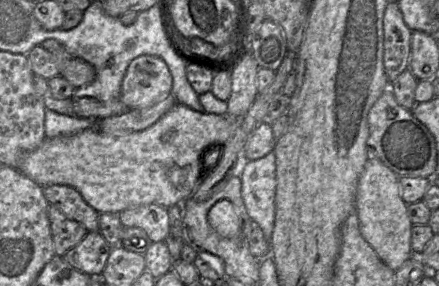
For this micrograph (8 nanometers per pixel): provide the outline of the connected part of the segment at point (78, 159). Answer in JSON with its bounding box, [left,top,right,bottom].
[18,103,241,213]

